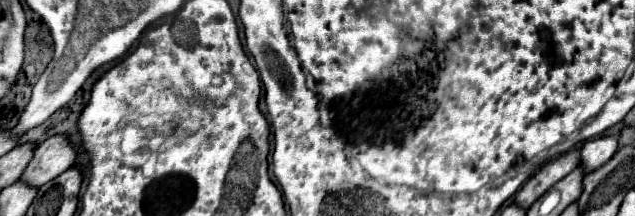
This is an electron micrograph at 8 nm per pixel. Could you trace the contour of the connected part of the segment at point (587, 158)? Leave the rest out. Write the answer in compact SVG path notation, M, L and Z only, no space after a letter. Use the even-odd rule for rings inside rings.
M617 135L589 139L581 149L581 165L585 167L585 173L591 173L593 169L607 163L613 157L613 153L617 151L617 147L619 147Z

